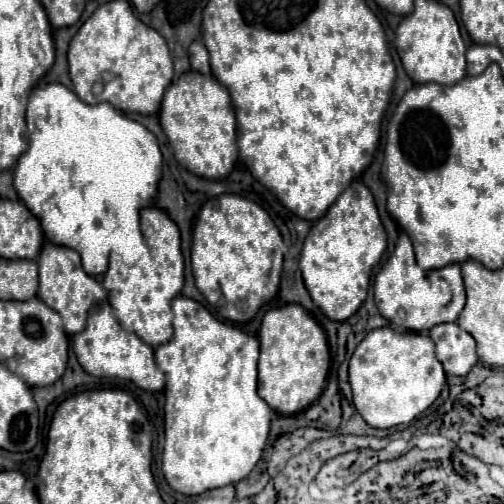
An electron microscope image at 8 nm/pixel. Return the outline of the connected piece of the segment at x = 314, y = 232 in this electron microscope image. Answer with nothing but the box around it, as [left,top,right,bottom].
[299,181,387,321]

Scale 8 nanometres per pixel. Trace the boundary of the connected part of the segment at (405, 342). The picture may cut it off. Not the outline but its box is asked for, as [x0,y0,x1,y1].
[349,327,445,429]

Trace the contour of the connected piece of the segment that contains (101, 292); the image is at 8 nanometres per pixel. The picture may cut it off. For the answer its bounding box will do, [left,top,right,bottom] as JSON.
[37,243,107,335]

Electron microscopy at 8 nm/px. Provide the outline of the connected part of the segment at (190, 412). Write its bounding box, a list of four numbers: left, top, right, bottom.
[155,295,273,495]

